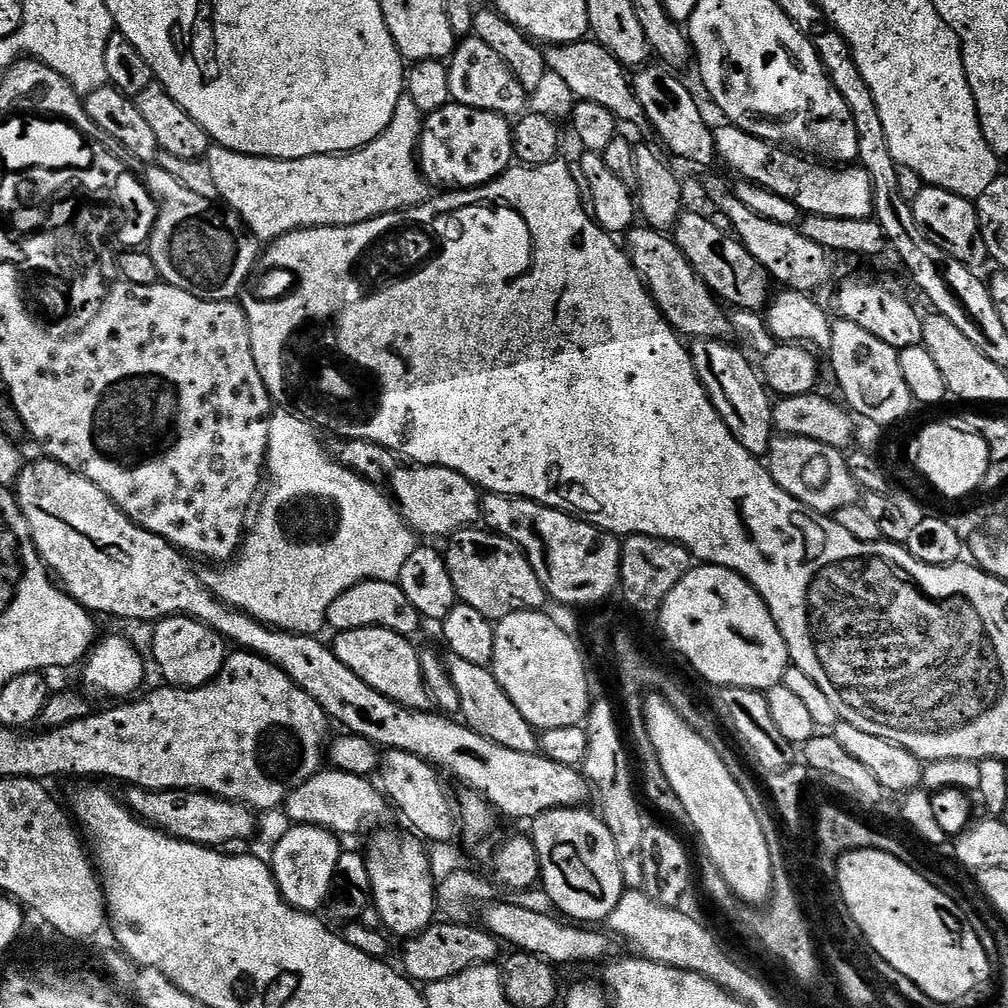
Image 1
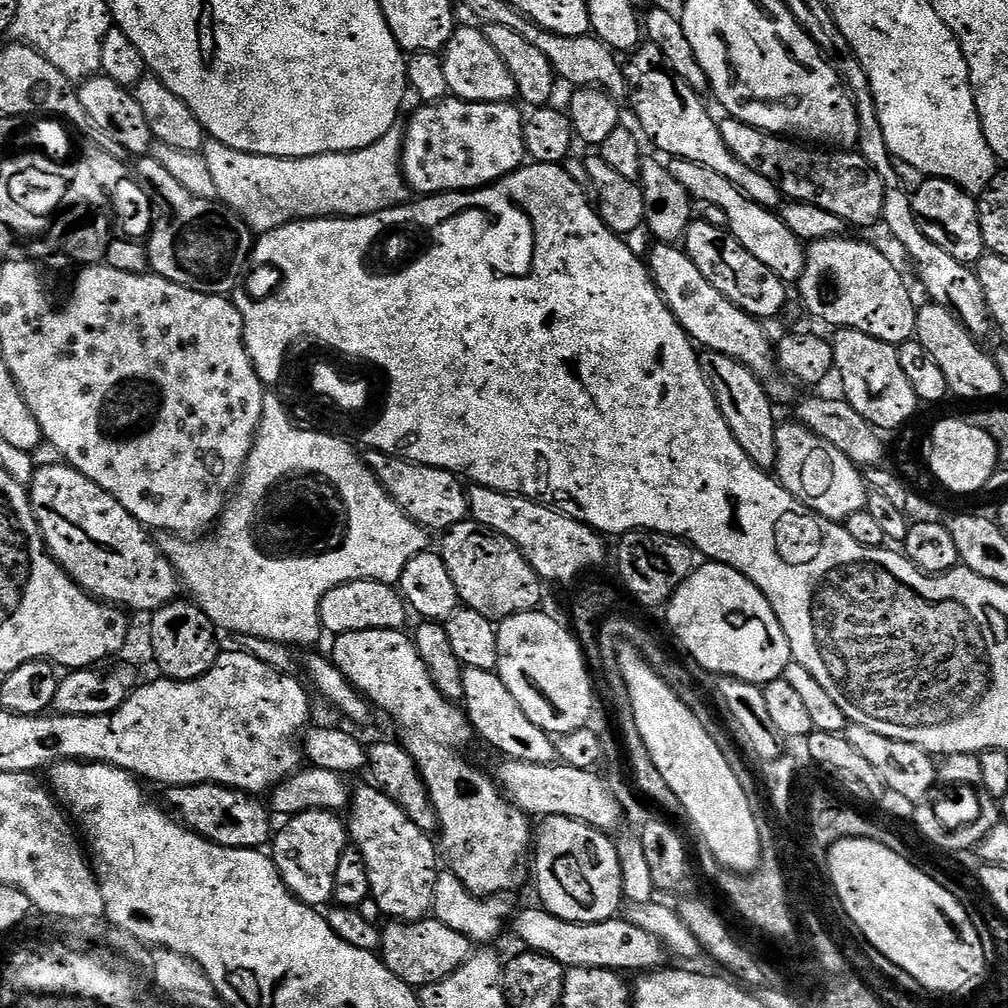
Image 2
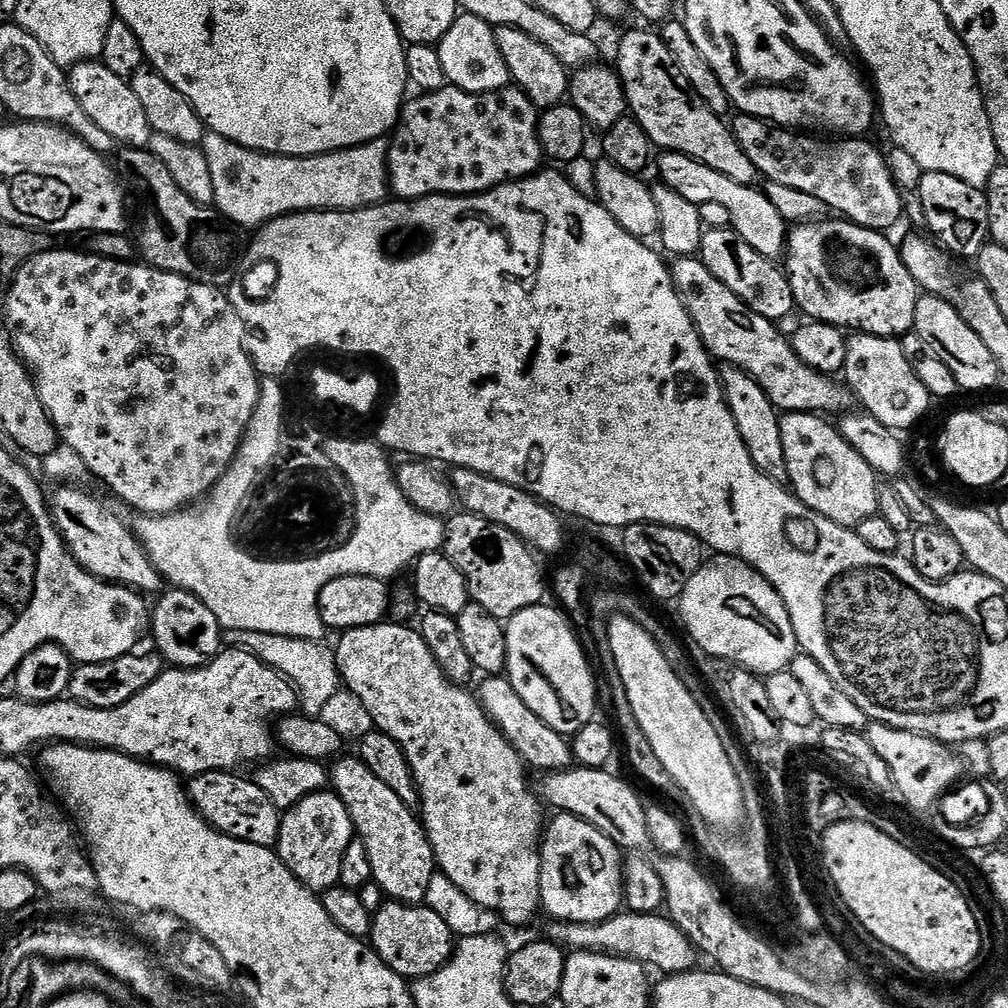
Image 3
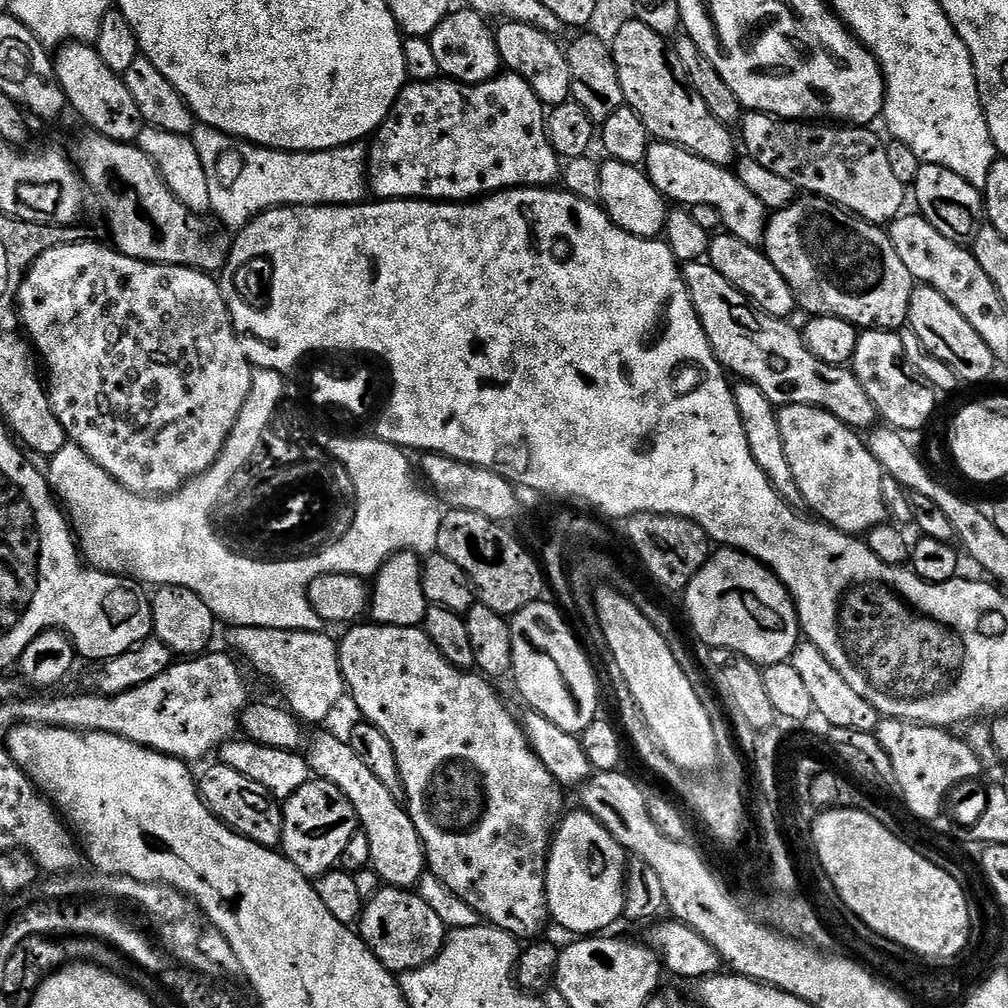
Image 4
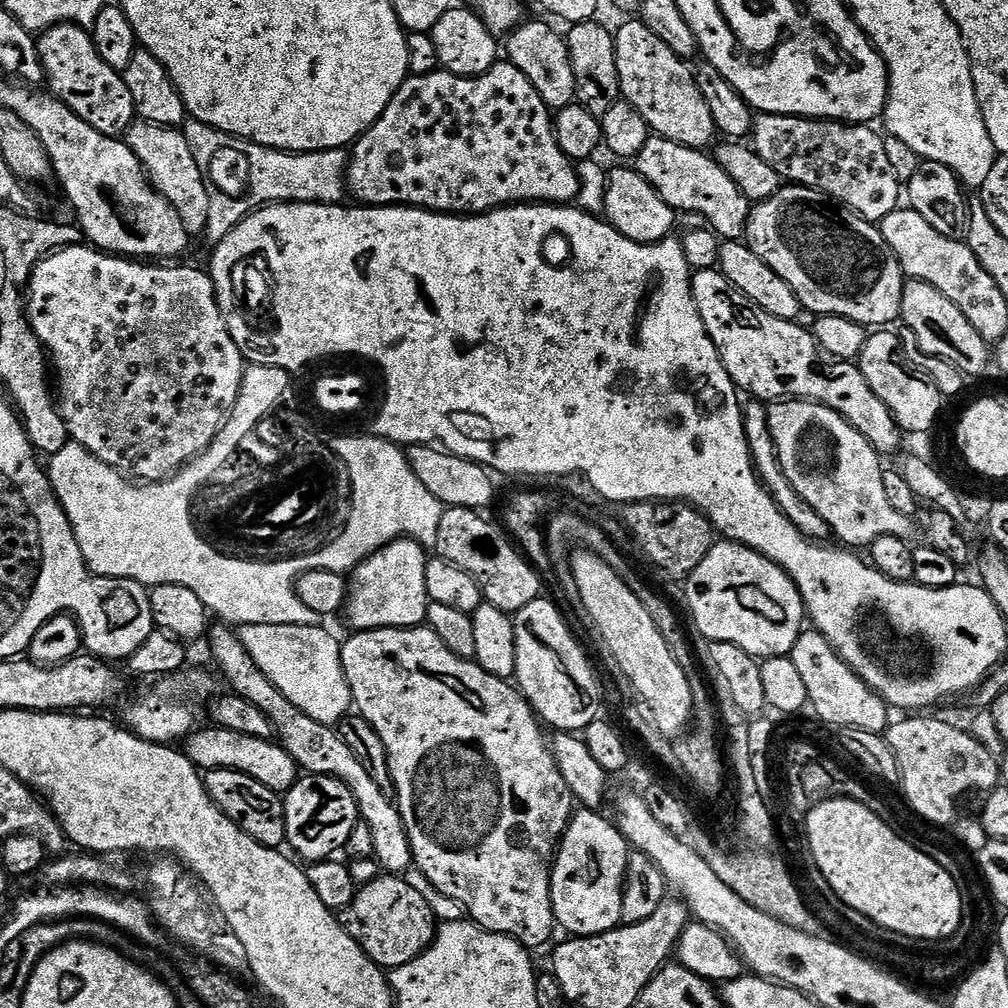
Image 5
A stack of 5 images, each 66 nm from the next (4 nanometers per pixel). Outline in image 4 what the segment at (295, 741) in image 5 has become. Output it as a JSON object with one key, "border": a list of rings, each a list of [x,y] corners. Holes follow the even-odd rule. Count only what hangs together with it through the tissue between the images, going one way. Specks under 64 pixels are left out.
{"border":[[[320,732],[313,740],[311,737],[307,741],[306,759],[308,768],[312,771],[315,779],[332,782],[334,786],[338,786],[342,790],[342,794],[353,804],[359,820],[359,831],[364,832],[366,838],[370,838],[370,858],[372,859],[370,868],[380,876],[383,883],[389,888],[415,889],[426,873],[426,861],[420,835],[414,822],[408,817],[407,807],[404,804],[394,802],[394,797],[387,792],[386,786],[382,786],[381,780],[364,765],[362,758],[358,758],[358,754],[354,754],[347,739],[340,737],[339,740],[332,732]]]}

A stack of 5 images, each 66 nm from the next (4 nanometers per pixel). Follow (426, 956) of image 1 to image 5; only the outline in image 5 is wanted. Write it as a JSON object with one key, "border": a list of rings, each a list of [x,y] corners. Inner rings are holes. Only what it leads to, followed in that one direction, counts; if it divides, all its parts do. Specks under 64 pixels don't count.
{"border":[[[382,874],[361,887],[352,903],[343,911],[342,922],[350,936],[362,946],[363,952],[385,970],[405,965],[420,956],[435,940],[438,927],[437,918],[428,901],[396,874]]]}

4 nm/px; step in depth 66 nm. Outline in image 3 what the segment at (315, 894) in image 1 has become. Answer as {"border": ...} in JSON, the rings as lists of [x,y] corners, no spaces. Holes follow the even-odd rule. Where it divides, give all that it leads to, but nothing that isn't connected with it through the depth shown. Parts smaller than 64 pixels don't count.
{"border":[[[331,790],[315,792],[308,795],[299,804],[287,809],[281,817],[279,841],[276,843],[275,852],[280,861],[288,868],[302,885],[310,891],[322,894],[339,885],[342,853],[355,837],[355,828],[345,803],[340,796]]]}

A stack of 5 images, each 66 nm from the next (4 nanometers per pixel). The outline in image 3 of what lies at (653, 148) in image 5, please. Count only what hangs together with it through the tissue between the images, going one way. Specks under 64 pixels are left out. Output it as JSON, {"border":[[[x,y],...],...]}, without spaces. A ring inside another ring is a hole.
{"border":[[[665,151],[660,160],[659,183],[664,184],[670,190],[682,194],[686,202],[694,202],[696,205],[708,202],[716,202],[725,209],[730,218],[730,227],[733,232],[740,235],[758,254],[766,259],[776,262],[786,252],[786,221],[778,210],[774,210],[774,204],[770,202],[767,193],[759,187],[739,184],[726,174],[718,174],[718,170],[710,170],[702,162],[690,158],[681,152]]]}

